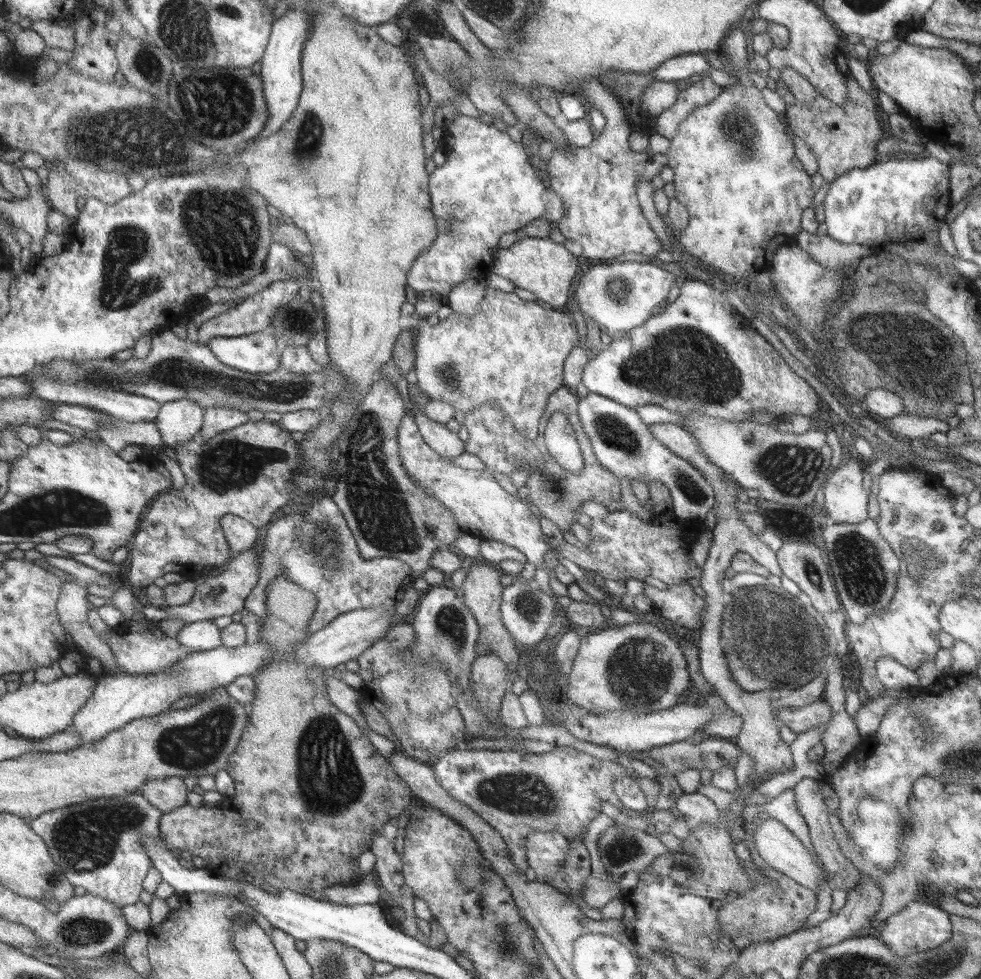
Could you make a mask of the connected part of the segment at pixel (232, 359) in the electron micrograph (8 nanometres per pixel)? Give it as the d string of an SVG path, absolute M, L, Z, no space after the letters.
M262 332L249 336L212 338L206 346L223 364L240 371L270 373L282 368L276 338Z

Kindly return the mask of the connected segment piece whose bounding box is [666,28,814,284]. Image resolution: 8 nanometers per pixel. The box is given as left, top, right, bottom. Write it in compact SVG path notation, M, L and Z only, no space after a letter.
M736 28L732 30L724 39L723 47L719 50L723 57L724 62L729 62L739 69L738 74L734 75L737 79L737 83L724 86L722 91L717 91L715 100L704 107L696 108L692 111L686 120L683 120L679 124L679 131L670 139L670 147L666 153L666 156L670 160L670 166L674 172L674 184L676 195L675 197L686 207L689 212L690 219L688 220L688 226L686 229L680 231L677 235L679 237L682 246L686 248L686 255L695 258L704 267L711 269L718 275L728 278L731 282L736 284L744 284L745 281L753 280L753 276L758 271L766 270L772 267L772 263L775 262L775 256L780 247L784 245L794 245L796 242L792 240L796 234L799 234L800 230L803 230L803 212L804 206L813 206L812 196L812 182L810 182L810 174L806 174L806 170L802 166L797 156L794 156L794 146L792 146L792 140L788 138L788 134L784 134L784 128L780 124L780 116L770 108L766 106L766 102L762 100L762 94L760 90L746 78L749 75L750 68L746 68L746 52L748 52L748 46L746 46L746 34L744 30Z

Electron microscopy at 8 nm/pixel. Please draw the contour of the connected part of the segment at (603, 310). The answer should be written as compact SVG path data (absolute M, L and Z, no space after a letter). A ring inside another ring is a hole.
M626 261L614 262L610 265L592 262L589 263L586 273L581 274L580 280L577 281L576 298L585 319L592 318L600 326L601 333L603 333L602 329L607 329L611 339L619 340L625 338L626 331L647 323L652 317L656 304L660 304L666 298L666 292L662 296L662 290L668 290L674 282L679 281L668 272L662 272L658 284L658 266L652 266L651 262ZM642 264L644 264L644 294L642 294Z

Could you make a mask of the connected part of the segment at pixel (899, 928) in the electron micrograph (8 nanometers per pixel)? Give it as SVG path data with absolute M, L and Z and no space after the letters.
M918 901L909 903L902 911L890 916L876 934L876 937L882 939L898 957L939 947L950 940L950 936L952 923L949 915L932 904L922 904Z

